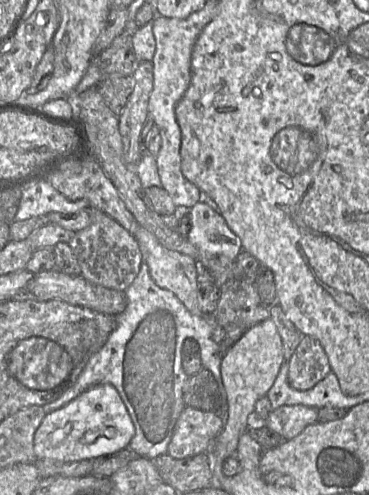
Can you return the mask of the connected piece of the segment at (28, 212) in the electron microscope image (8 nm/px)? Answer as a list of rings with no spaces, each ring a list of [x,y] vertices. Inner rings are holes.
[[[46,179],[32,180],[21,188],[22,196],[14,219],[16,221],[51,212],[74,214],[90,205],[86,199],[73,201],[66,198]]]

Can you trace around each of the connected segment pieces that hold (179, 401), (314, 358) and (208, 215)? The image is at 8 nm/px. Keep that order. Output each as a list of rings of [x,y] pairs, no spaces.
[[[142,261],[139,273],[132,284],[125,290],[126,309],[116,316],[117,327],[110,334],[105,345],[87,362],[76,383],[59,399],[43,405],[46,414],[54,412],[88,389],[99,384],[111,384],[118,391],[135,427],[135,435],[129,447],[138,456],[151,460],[168,452],[175,425],[186,405],[183,390],[189,376],[182,366],[182,347],[185,339],[194,338],[200,346],[200,357],[204,368],[208,369],[217,381],[218,388],[223,385],[221,375],[222,349],[212,338],[213,321],[210,317],[193,315],[184,304],[169,290],[159,287],[152,279],[149,267]]]
[[[304,335],[289,360],[288,382],[299,391],[312,389],[332,371],[318,339]]]
[[[203,199],[188,212],[191,218],[188,240],[206,254],[236,260],[242,251],[241,240],[230,229],[220,212]]]

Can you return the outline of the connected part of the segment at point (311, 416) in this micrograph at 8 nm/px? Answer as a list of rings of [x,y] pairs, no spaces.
[[[285,405],[273,410],[263,424],[290,440],[318,420],[319,409],[304,405]]]

